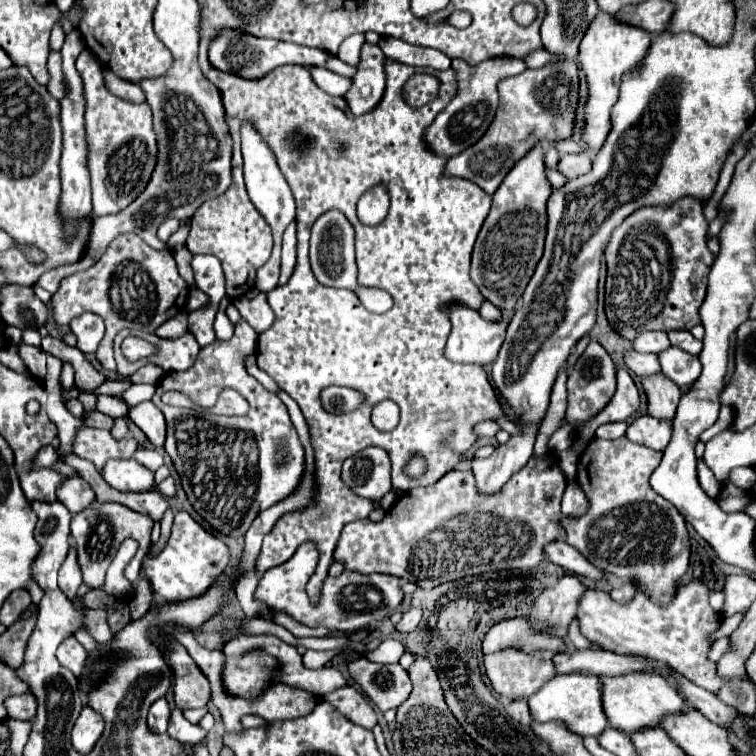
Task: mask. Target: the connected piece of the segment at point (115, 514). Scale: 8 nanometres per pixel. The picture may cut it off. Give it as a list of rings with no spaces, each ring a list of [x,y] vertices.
[[[94,502],[94,506],[88,506],[86,510],[74,514],[72,518],[72,538],[76,544],[76,552],[78,552],[78,564],[84,576],[84,584],[90,590],[98,590],[104,584],[106,578],[106,570],[112,562],[112,556],[116,556],[118,546],[126,540],[126,538],[134,538],[138,540],[138,552],[136,552],[136,576],[140,574],[140,566],[144,556],[150,550],[150,532],[152,532],[154,522],[150,520],[150,516],[138,514],[122,504],[100,504]]]

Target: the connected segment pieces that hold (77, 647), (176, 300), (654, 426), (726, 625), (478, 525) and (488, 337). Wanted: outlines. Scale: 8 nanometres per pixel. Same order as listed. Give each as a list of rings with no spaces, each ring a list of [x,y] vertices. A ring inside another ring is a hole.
[[[75,636],[66,638],[56,654],[60,664],[72,671],[78,682],[80,682],[81,674],[89,654],[76,640]]]
[[[122,234],[110,242],[102,254],[102,260],[98,260],[88,270],[76,272],[62,280],[58,292],[52,296],[52,318],[62,324],[62,320],[76,318],[84,312],[102,316],[106,334],[96,350],[96,358],[106,370],[114,372],[114,336],[124,328],[154,332],[168,318],[184,310],[188,290],[190,288],[178,274],[174,256],[168,250],[160,252],[150,248],[138,234]]]
[[[652,416],[636,418],[626,432],[626,438],[630,438],[636,444],[644,444],[652,450],[664,450],[666,448],[666,434],[668,442],[672,436],[672,422],[670,420],[658,420]]]
[[[728,616],[728,618],[724,618],[724,622],[722,622],[722,628],[718,630],[718,632],[714,632],[712,634],[712,638],[714,640],[718,640],[718,638],[722,638],[722,636],[730,636],[736,628],[738,628],[738,624],[742,622],[742,616]]]
[[[554,454],[530,458],[530,462],[520,472],[516,472],[498,494],[492,496],[484,496],[476,490],[472,472],[452,470],[432,486],[414,488],[402,494],[386,512],[382,522],[356,520],[346,524],[340,534],[334,560],[344,562],[348,570],[356,570],[360,574],[392,574],[406,582],[414,582],[420,588],[436,588],[438,584],[486,570],[530,570],[546,558],[544,546],[548,542],[564,538],[564,528],[560,526],[560,498],[564,494],[564,488],[566,478],[560,472]]]
[[[446,302],[442,306],[442,310],[448,314],[450,322],[452,322],[452,332],[446,344],[446,358],[452,362],[466,362],[466,364],[480,364],[480,366],[488,366],[490,362],[496,360],[498,350],[504,342],[506,336],[506,326],[514,314],[514,310],[500,310],[502,318],[500,322],[488,322],[480,316],[478,310],[466,308],[466,304],[456,304],[456,302]]]

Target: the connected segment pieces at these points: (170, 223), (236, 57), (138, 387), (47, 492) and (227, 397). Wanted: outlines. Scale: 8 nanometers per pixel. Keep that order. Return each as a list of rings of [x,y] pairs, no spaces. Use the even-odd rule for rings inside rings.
[[[168,218],[168,220],[164,220],[164,222],[160,224],[160,228],[158,228],[158,238],[160,238],[162,242],[166,242],[166,240],[178,230],[178,226],[180,226],[180,222],[178,222],[176,218]]]
[[[222,32],[210,46],[210,62],[214,68],[222,70],[222,72],[230,72],[242,78],[256,78],[260,80],[262,76],[266,76],[268,72],[272,72],[278,66],[284,64],[300,64],[300,66],[324,67],[326,70],[332,70],[336,74],[342,74],[346,78],[352,78],[356,68],[348,66],[346,62],[342,62],[336,56],[331,55],[317,48],[306,46],[296,46],[296,44],[280,44],[278,40],[262,40],[262,38],[254,38],[250,34],[242,34],[242,32]]]
[[[132,384],[122,396],[126,398],[126,402],[130,406],[136,406],[136,404],[140,404],[144,400],[150,400],[152,394],[154,394],[154,386],[152,384]]]
[[[36,468],[20,474],[20,486],[28,500],[42,500],[42,502],[58,500],[56,490],[58,484],[62,484],[62,480],[64,476],[60,472],[48,468]]]
[[[224,388],[212,410],[216,414],[226,414],[226,416],[244,416],[248,412],[248,404],[236,390]]]

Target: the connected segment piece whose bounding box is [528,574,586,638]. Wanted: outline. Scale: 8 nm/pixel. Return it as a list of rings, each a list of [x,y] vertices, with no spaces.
[[[566,574],[556,586],[546,588],[538,596],[534,610],[528,614],[528,620],[536,628],[538,624],[554,624],[554,632],[566,638],[568,624],[576,616],[582,592],[586,592],[586,586],[578,582],[576,576]]]

